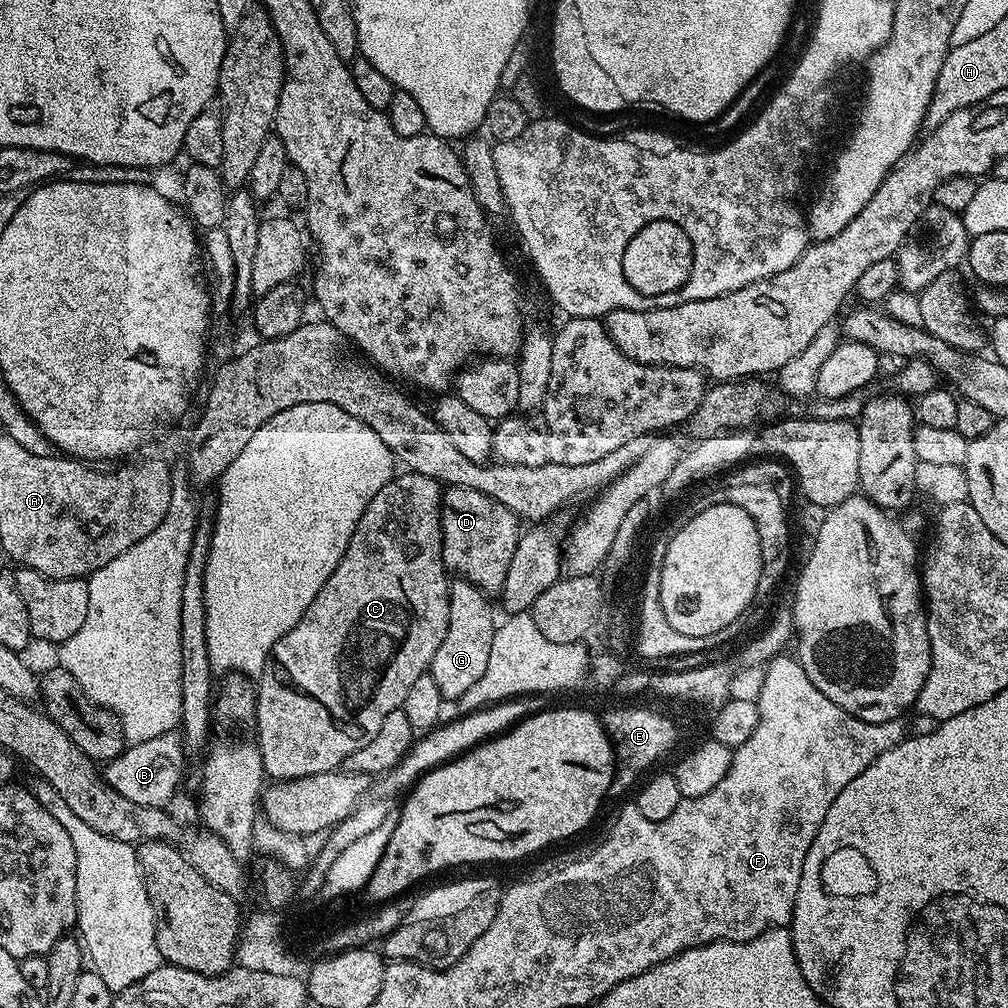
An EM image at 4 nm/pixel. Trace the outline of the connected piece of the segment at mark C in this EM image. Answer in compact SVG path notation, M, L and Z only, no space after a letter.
M404 470L401 473L401 476L400 473L393 475L392 480L386 482L386 486L382 486L382 490L374 494L374 498L370 498L370 506L366 506L346 546L346 554L342 554L342 562L338 562L334 574L326 578L326 586L318 590L318 598L310 602L306 614L302 614L297 624L282 638L278 638L274 646L271 659L275 663L277 660L279 666L285 671L284 676L292 687L292 700L272 700L271 678L268 674L259 677L254 725L256 724L256 732L260 735L258 747L264 763L264 775L273 781L297 780L310 774L337 771L348 761L350 754L354 754L354 750L362 750L362 746L366 746L366 742L370 742L370 738L374 738L378 730L382 730L382 722L386 714L403 709L406 694L410 694L410 686L414 686L414 682L418 682L418 678L425 676L431 669L434 654L438 654L438 646L442 646L442 638L446 638L446 630L450 626L450 598L448 597L450 576L443 562L442 485L434 478L426 478L417 472Z

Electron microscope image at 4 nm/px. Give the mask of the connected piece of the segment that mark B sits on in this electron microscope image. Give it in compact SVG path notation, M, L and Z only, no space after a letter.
M179 731L158 734L158 738L150 738L150 742L128 744L122 754L114 760L107 761L102 775L107 784L122 794L122 798L130 798L130 802L138 802L138 806L154 806L164 808L176 796L176 787L184 776L184 755L186 749Z

